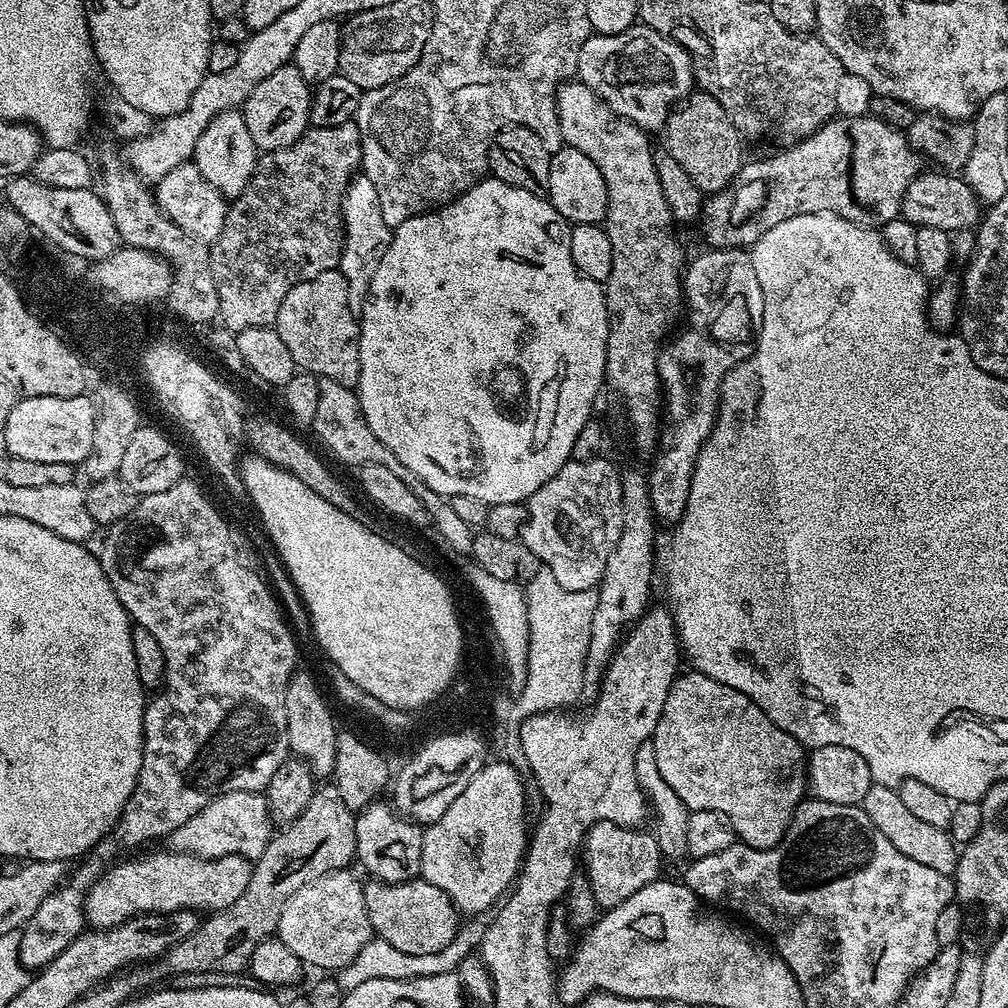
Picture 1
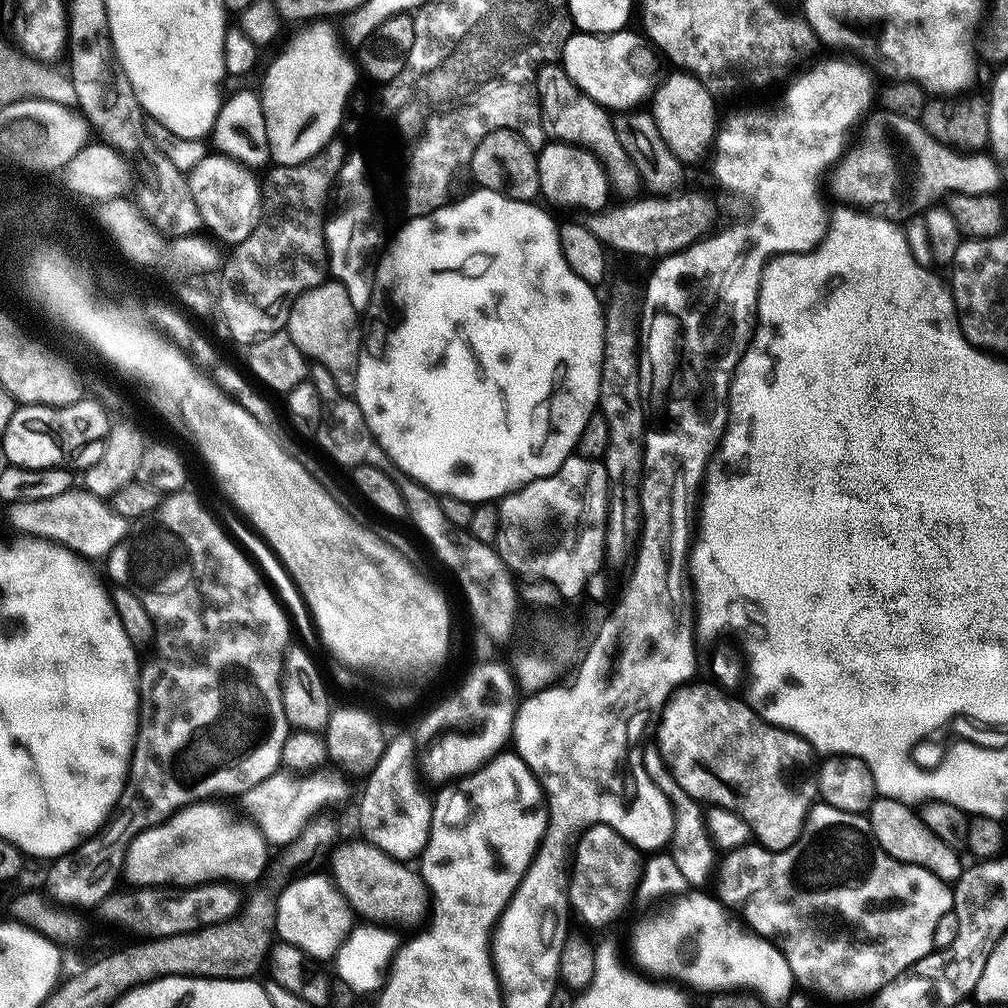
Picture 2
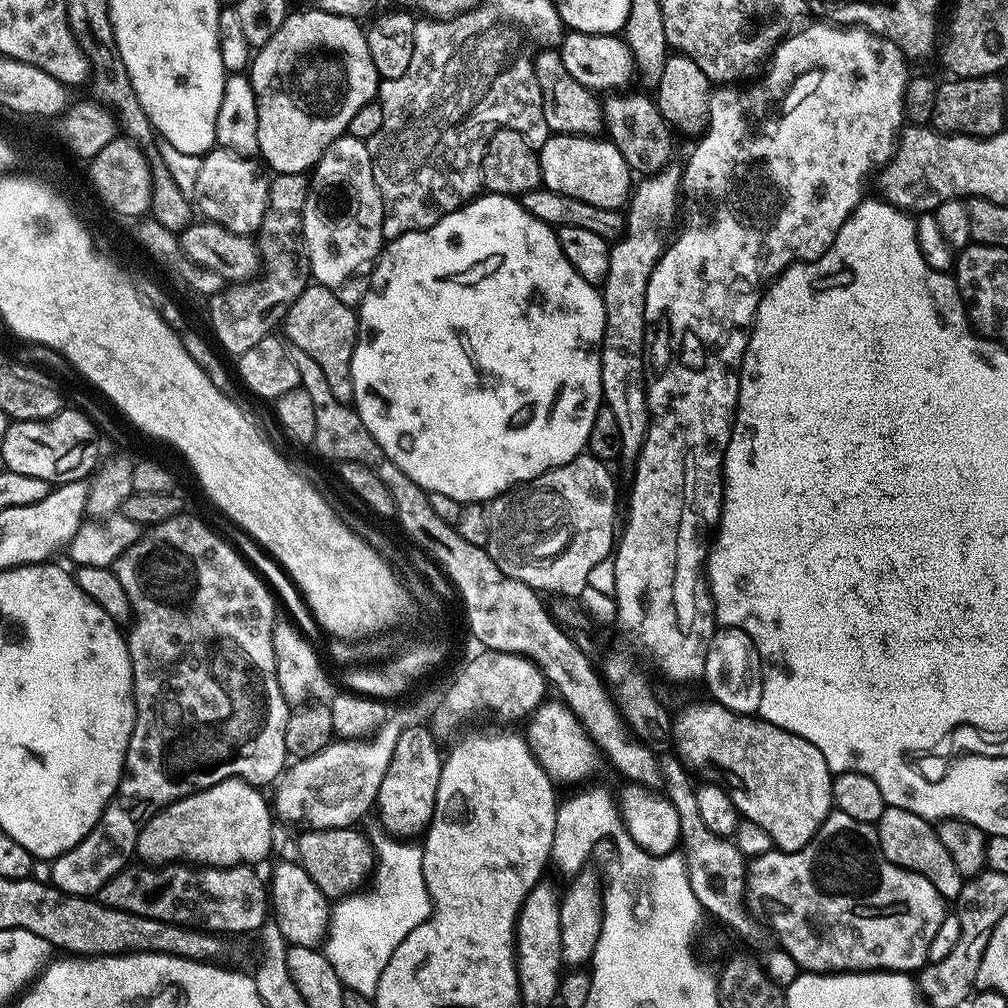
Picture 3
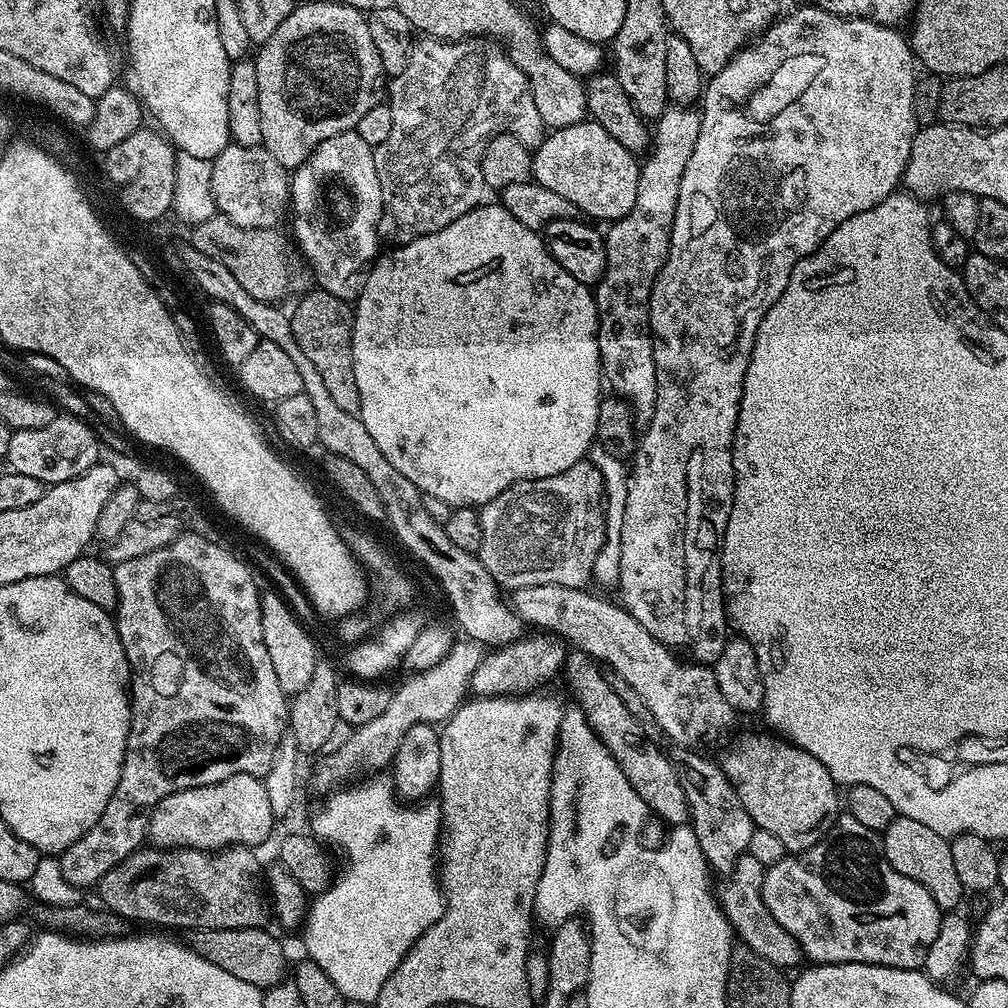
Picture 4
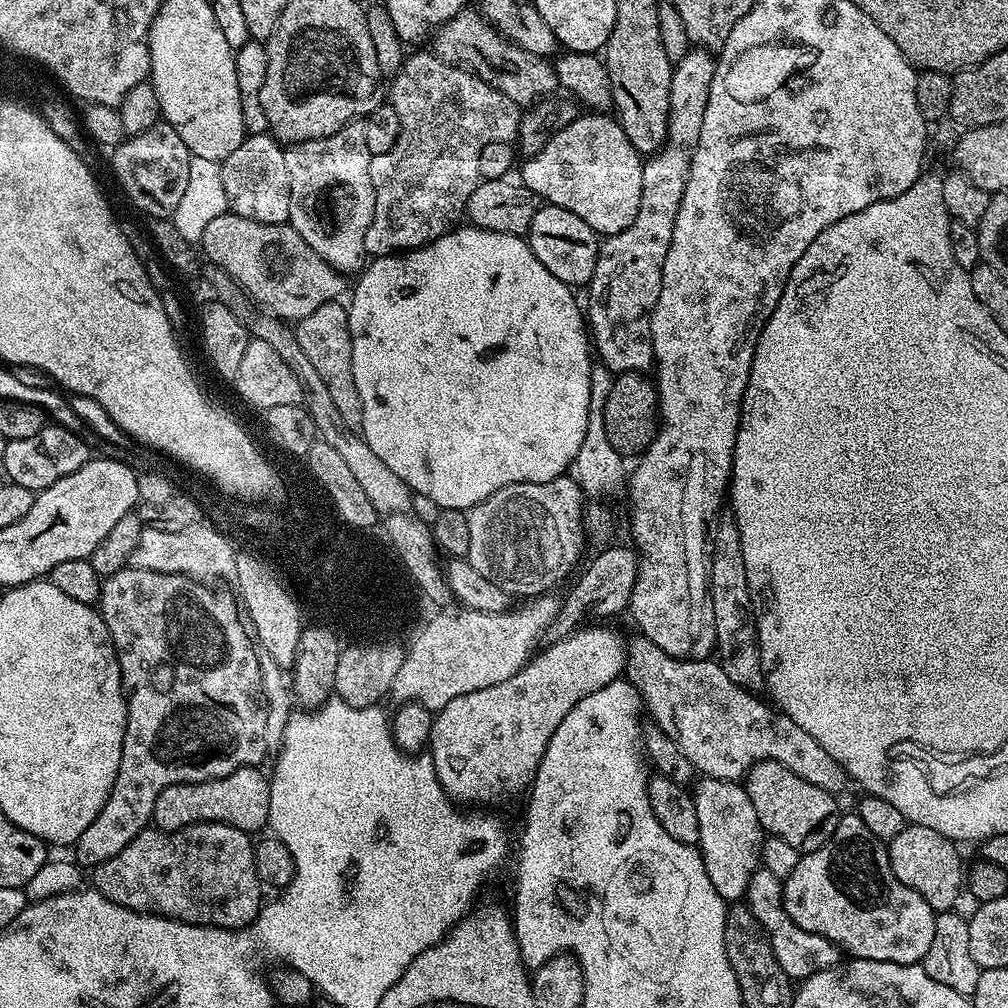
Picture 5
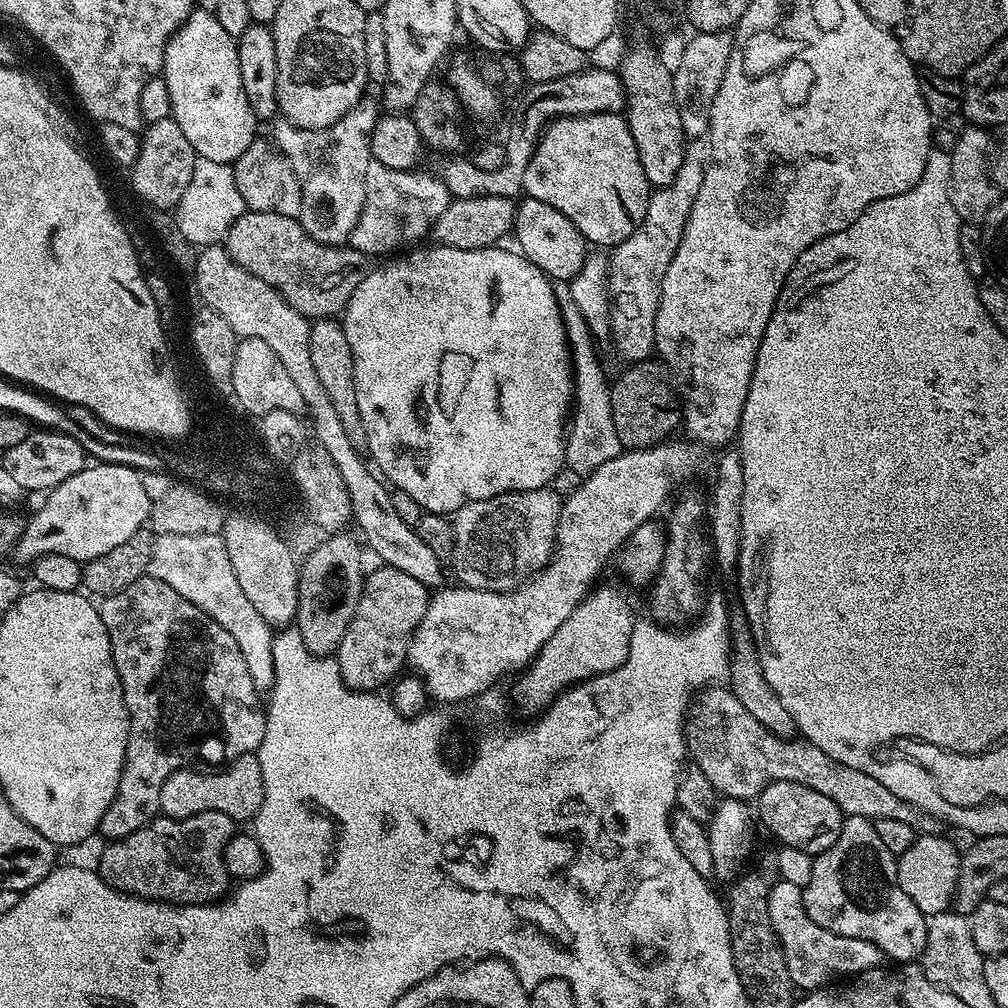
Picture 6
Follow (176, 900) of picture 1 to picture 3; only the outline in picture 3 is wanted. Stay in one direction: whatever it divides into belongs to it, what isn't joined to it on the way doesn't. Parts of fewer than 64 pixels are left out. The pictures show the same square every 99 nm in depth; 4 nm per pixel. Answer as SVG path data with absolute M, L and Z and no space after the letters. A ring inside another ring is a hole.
M223 780L214 786L210 786L201 792L191 792L186 798L176 800L170 806L166 806L158 814L154 814L154 818L147 820L140 829L138 838L136 839L135 855L141 856L143 863L148 866L165 866L170 864L178 864L183 862L188 866L203 866L205 868L236 868L239 864L246 864L249 866L259 865L259 860L264 860L268 856L268 851L272 848L272 816L274 820L274 812L268 804L264 801L264 796L259 787L247 784L244 780Z

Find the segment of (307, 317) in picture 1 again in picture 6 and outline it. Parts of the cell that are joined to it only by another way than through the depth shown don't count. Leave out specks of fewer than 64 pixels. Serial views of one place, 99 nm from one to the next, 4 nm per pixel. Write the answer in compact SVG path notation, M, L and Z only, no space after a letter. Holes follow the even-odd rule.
M316 318L311 321L310 359L314 361L314 370L326 389L338 418L342 421L342 430L350 438L354 450L364 454L368 451L366 426L362 426L362 414L358 410L358 390L354 386L354 354L350 354L350 342L346 342L346 330L336 318Z

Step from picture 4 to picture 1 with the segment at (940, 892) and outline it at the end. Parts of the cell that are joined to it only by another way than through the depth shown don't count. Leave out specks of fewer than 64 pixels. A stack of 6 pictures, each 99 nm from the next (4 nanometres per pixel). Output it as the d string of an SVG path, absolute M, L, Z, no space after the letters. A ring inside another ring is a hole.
M879 782L873 783L870 790L866 790L866 798L862 805L864 812L890 838L890 843L906 858L914 858L914 862L922 862L922 866L930 866L930 870L938 870L938 874L951 877L956 870L958 859L958 845L945 829L938 826L930 826L922 822L902 802L899 791L896 788L888 788Z

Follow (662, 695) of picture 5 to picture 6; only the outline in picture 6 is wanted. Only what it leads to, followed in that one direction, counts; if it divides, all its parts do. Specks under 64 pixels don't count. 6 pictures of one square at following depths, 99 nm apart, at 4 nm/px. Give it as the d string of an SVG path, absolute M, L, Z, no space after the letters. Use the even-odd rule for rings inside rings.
M712 686L704 694L700 705L698 700L687 721L686 743L691 763L702 770L706 778L710 778L714 790L721 797L752 802L767 784L776 780L793 780L802 786L810 786L810 790L818 790L818 794L826 794L826 798L830 798L830 802L834 802L845 817L857 816L873 822L894 818L924 834L937 831L935 816L921 812L910 802L898 798L898 794L894 794L894 790L886 790L878 778L870 778L870 774L862 774L862 770L854 770L854 766L846 766L846 762L830 758L818 750L818 746L803 738L784 739L768 732L766 726L762 726L742 706L730 687Z

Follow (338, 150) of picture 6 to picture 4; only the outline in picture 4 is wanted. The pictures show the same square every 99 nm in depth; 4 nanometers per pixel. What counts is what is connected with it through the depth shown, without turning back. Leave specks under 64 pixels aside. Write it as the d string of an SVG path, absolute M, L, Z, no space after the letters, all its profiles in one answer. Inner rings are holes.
M343 132L334 138L326 138L312 153L295 169L290 180L290 216L296 227L296 240L303 259L310 265L310 272L316 275L316 280L323 291L334 294L334 298L352 302L359 296L362 287L361 277L352 276L355 272L363 273L375 261L378 255L378 222L384 213L382 206L382 186L378 182L378 170L374 170L374 148L367 145L355 132ZM344 144L348 151L348 177L340 176L340 160L332 156ZM328 211L340 216L340 224L328 224Z

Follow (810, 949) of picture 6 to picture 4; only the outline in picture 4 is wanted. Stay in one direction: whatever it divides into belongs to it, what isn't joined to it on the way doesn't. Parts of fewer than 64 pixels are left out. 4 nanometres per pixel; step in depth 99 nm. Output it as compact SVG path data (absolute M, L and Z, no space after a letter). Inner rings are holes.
M743 855L737 861L734 871L731 873L729 884L719 885L718 899L724 916L731 922L739 943L745 944L754 954L766 958L774 967L781 970L788 968L799 969L801 967L802 953L794 934L782 930L774 914L766 908L766 902L762 898L762 882L764 881L765 865L758 862L758 858Z

